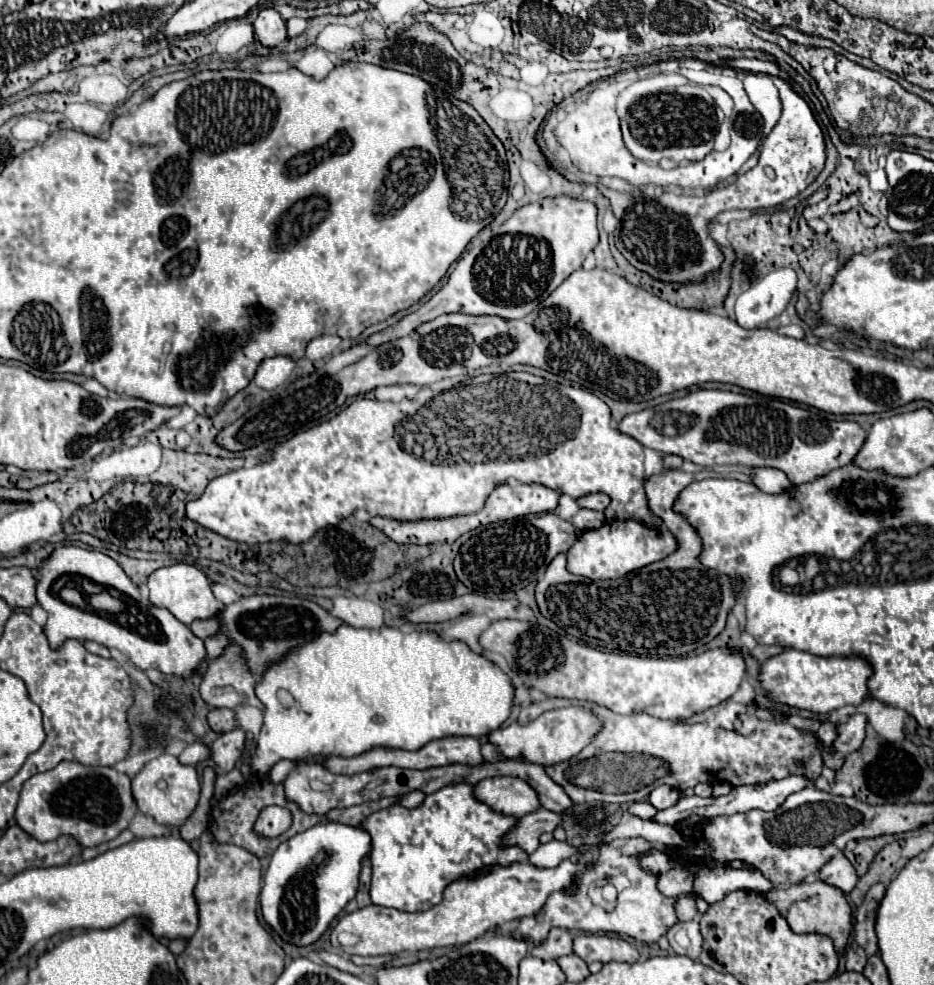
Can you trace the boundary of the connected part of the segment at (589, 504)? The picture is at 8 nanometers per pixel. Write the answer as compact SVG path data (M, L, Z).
M593 493L589 497L581 497L577 499L579 507L585 507L585 509L595 509L595 511L605 511L611 503L611 497L605 495L605 493Z

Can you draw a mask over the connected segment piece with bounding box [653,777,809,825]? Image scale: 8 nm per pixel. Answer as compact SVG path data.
M785 777L785 781L767 781L765 785L745 785L745 787L733 787L731 793L723 795L723 797L681 797L677 801L677 805L659 811L653 819L663 823L663 825L675 825L683 819L687 819L689 815L699 815L699 817L717 817L717 815L733 815L733 813L741 813L741 811L749 811L749 809L761 809L761 811L775 811L791 793L801 791L803 787L809 785L807 777Z

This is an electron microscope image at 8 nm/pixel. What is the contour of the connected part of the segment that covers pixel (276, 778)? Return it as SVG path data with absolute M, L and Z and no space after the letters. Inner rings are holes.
M279 761L279 763L271 769L271 773L269 773L271 781L273 781L273 783L283 783L285 777L287 777L287 773L293 769L293 765L295 765L295 763L291 763L291 761Z

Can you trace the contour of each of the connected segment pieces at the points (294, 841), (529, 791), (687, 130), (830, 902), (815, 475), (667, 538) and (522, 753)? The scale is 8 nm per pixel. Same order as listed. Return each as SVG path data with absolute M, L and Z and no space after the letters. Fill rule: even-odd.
M317 823L283 841L265 871L261 911L279 937L293 945L317 941L359 889L361 863L371 853L371 835L363 825Z
M491 777L475 785L477 799L493 805L499 813L509 813L513 817L529 815L541 809L537 791L519 777Z
M695 83L641 95L633 101L627 115L621 119L623 141L631 155L641 161L661 161L663 157L673 161L699 161L713 149L713 137L719 125L719 107L709 97L705 87Z
M817 879L813 883L773 887L773 889L765 891L763 897L777 907L777 911L785 917L785 921L789 923L793 933L823 933L833 939L837 951L845 949L849 931L851 931L851 907L847 903L847 897L839 889Z
M699 389L687 393L685 397L661 403L653 409L631 413L619 421L617 429L661 455L679 455L685 461L697 463L701 467L735 465L735 463L747 467L775 467L781 469L793 485L811 483L851 463L865 441L865 431L855 421L829 421L815 417L809 409L791 405L781 399L743 395L743 393L731 393L719 389Z
M607 521L601 529L583 531L577 545L567 553L567 569L573 575L581 575L593 581L617 579L649 563L661 561L675 553L679 543L669 529L651 529L639 521Z
M565 707L565 709L547 711L527 725L519 725L517 721L503 725L501 729L489 733L489 741L499 749L499 753L505 759L537 763L541 767L549 767L549 765L557 765L557 763L573 759L577 753L581 753L583 747L587 747L597 737L597 733L601 729L603 729L601 719L595 713L591 713L589 709Z

